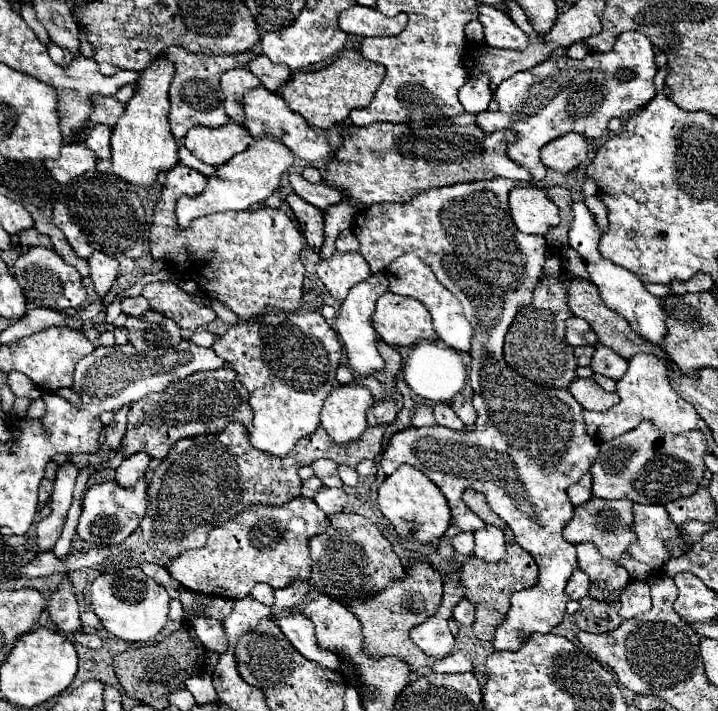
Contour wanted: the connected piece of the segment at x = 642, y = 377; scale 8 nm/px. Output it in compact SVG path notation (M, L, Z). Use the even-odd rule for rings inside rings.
M653 354L633 356L629 360L627 374L617 382L617 394L621 396L621 402L605 412L583 410L587 434L591 434L597 444L603 444L607 440L613 440L615 436L621 436L621 434L637 428L641 420L649 420L661 432L671 432L671 434L683 434L683 432L695 430L699 414L695 412L695 408L689 402L685 402L683 398L677 396L677 392L671 388L667 374L669 374L669 368L661 358L657 358Z

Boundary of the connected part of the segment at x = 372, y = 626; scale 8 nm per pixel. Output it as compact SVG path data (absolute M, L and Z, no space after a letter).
M409 558L409 566L405 568L405 576L401 580L393 580L387 584L387 588L365 596L365 598L351 598L343 600L343 604L357 616L363 628L363 654L371 658L383 658L383 656L397 656L399 660L407 662L413 672L427 666L427 656L411 642L409 630L427 618L431 618L443 596L443 576L437 572L431 564Z

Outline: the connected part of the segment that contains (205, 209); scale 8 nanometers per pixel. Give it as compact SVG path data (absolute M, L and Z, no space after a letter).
M261 138L251 144L245 152L235 154L227 164L215 168L215 174L209 176L207 188L199 196L181 196L175 206L175 216L179 228L189 228L191 222L199 216L209 216L225 210L247 210L257 202L265 202L279 186L281 176L291 168L293 152L273 138Z

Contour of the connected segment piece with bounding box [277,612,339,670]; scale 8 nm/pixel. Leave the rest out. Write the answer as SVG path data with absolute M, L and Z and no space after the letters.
M301 612L277 618L277 626L283 630L287 640L307 658L317 664L323 664L325 668L339 670L339 658L333 652L327 652L325 648L319 648L319 642L315 638L315 628L311 620L307 620Z

